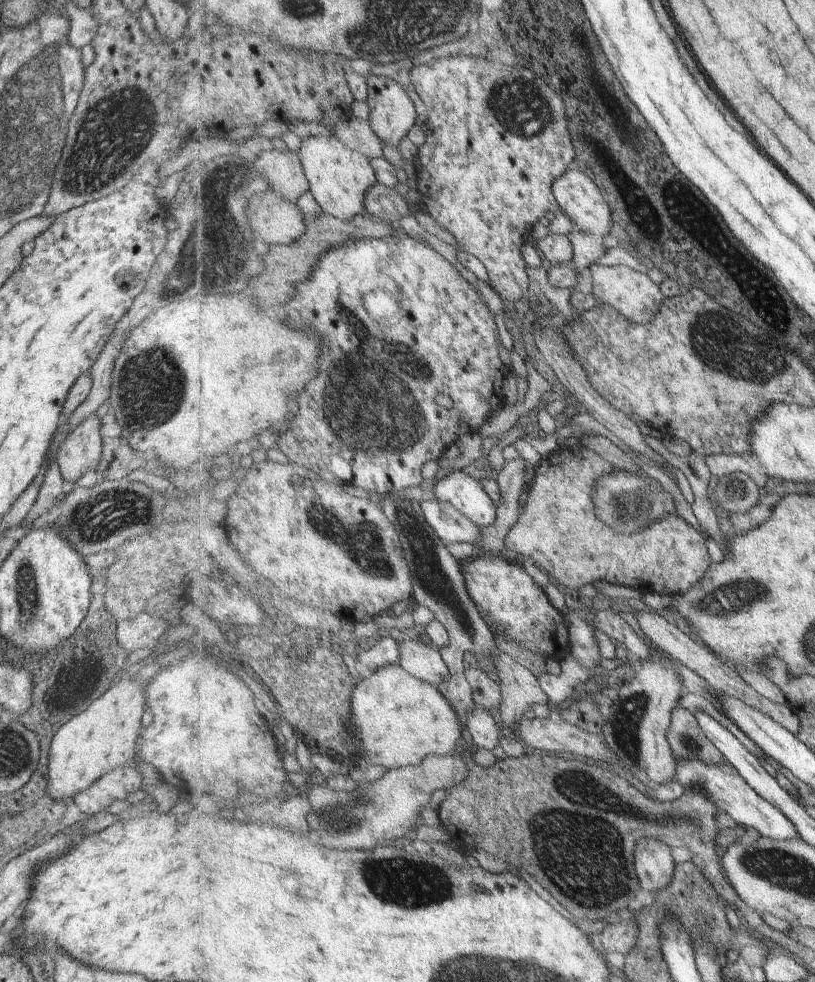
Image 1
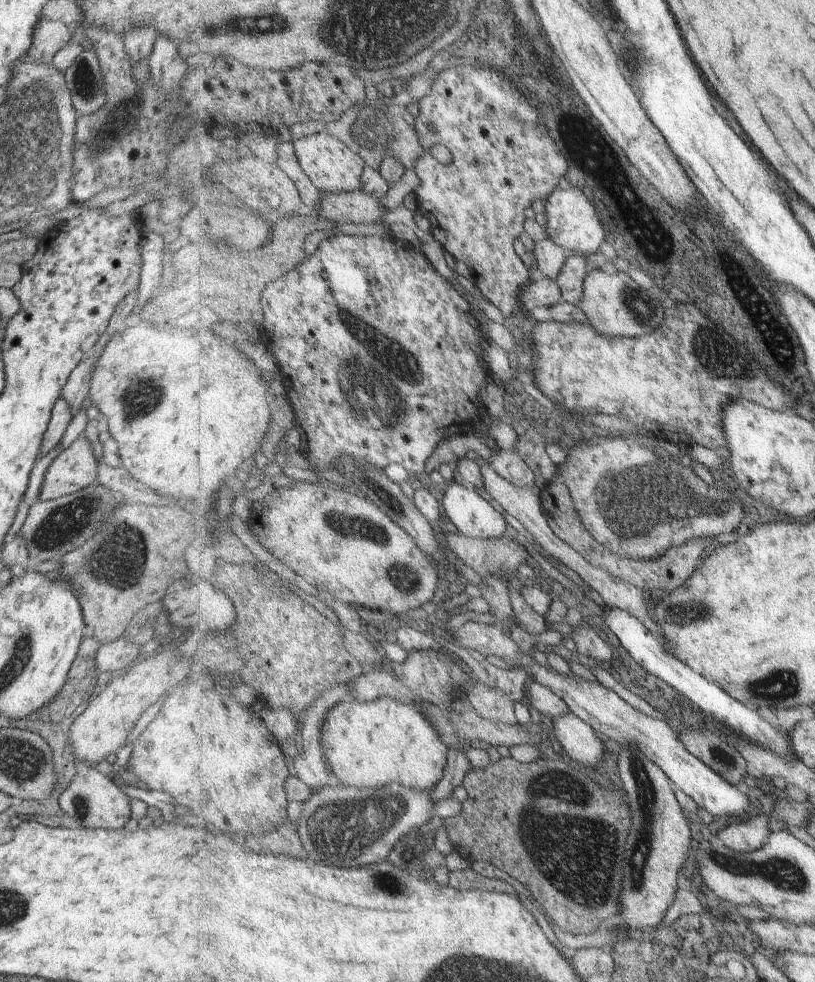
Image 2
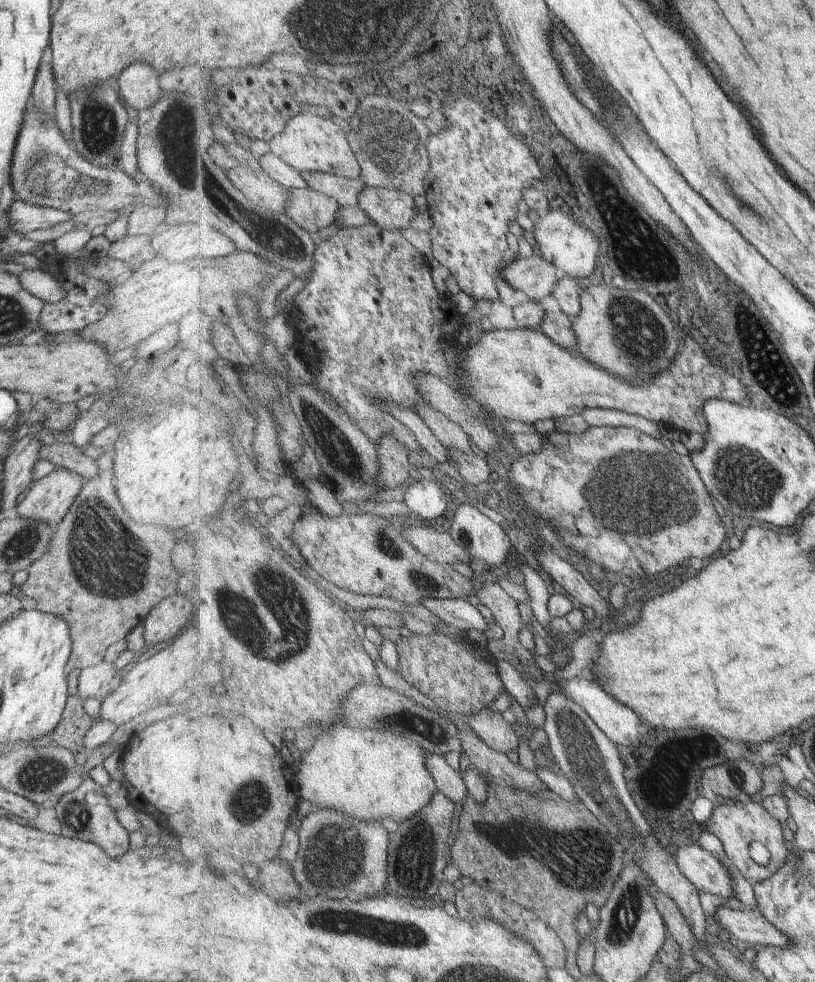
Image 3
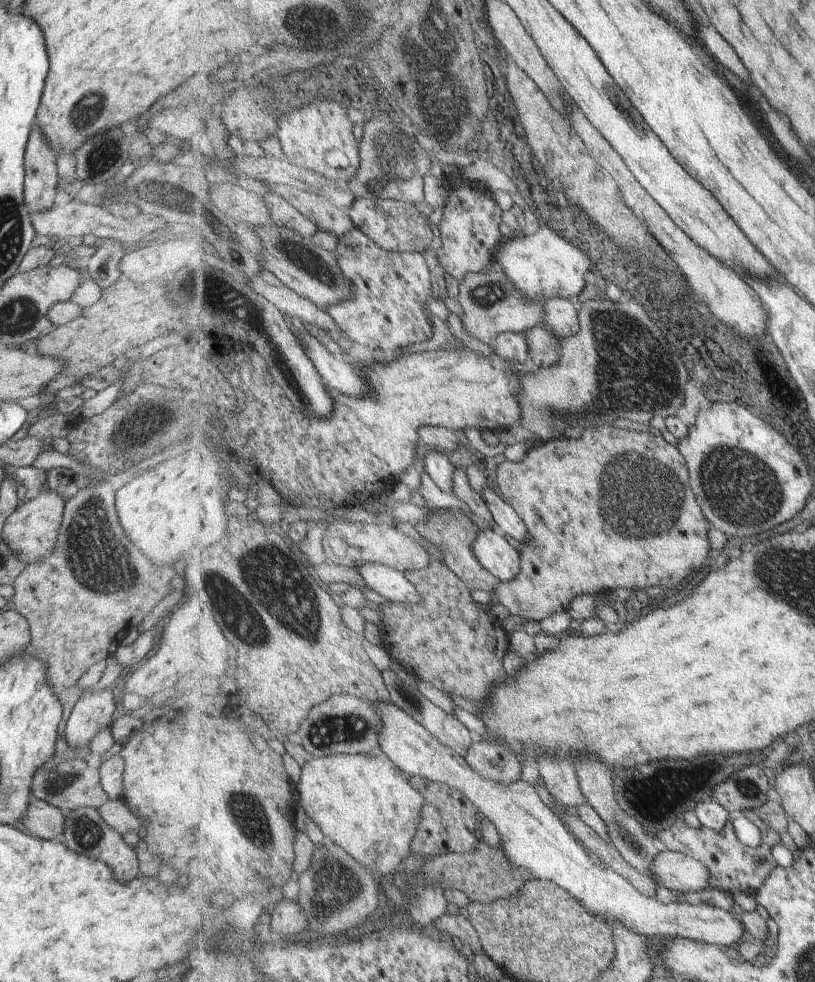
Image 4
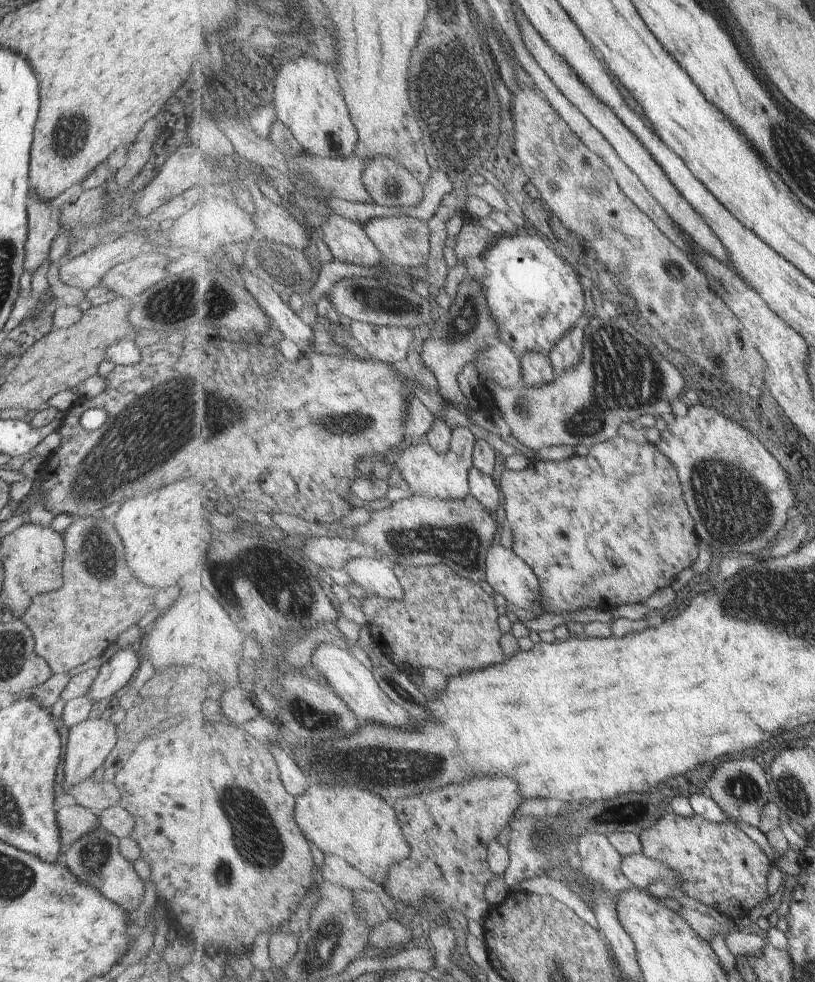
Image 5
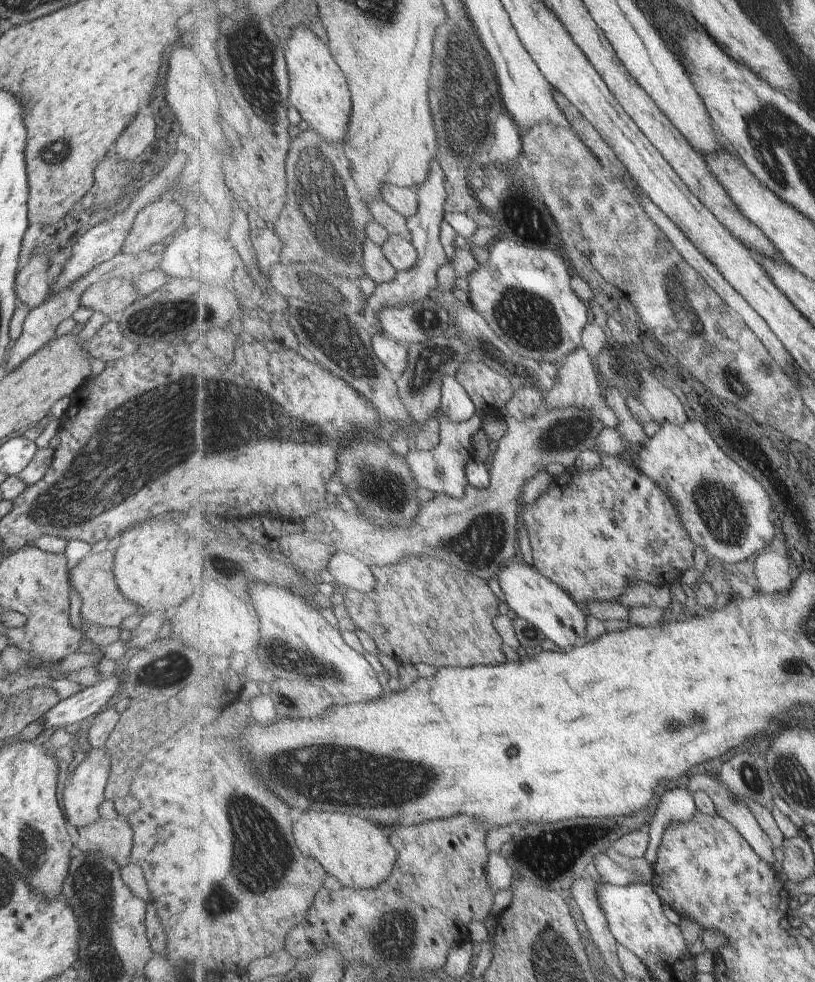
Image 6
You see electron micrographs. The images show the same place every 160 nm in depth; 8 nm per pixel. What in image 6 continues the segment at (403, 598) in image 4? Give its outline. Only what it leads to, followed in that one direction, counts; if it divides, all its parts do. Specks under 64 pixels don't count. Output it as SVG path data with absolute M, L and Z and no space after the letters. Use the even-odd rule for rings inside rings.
M348 553L334 554L329 561L329 572L345 590L356 589L369 593L377 588L378 579L365 562Z

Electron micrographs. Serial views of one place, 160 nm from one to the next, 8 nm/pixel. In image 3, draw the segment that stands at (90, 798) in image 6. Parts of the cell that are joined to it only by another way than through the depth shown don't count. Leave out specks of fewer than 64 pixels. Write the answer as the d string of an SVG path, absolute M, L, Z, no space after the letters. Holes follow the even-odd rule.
M98 662L80 671L78 694L82 701L88 698L101 700L102 695L108 695L121 684L121 673L114 670L114 662Z

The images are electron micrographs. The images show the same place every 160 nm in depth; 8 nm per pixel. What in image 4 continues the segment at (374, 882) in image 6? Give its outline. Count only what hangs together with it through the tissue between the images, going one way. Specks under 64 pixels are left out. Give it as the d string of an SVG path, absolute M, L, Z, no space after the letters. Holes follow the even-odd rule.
M371 752L312 757L303 766L303 778L294 792L327 839L346 848L372 872L400 875L417 838L428 798L394 760L378 760Z

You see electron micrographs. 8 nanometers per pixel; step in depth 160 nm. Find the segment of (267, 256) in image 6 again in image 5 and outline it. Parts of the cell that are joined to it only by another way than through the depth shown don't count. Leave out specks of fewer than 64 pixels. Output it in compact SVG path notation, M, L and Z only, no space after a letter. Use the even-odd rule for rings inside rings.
M253 198L254 222L264 242L281 243L305 253L310 250L306 234L296 218L284 206L277 206L268 198Z

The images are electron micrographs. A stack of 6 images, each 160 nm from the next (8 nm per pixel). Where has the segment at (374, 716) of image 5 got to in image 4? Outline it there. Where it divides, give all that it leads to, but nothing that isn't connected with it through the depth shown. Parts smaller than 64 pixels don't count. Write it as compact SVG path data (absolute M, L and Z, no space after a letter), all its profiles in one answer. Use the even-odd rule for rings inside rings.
M393 701L374 704L384 720L380 746L396 766L412 778L428 778L430 781L450 784L464 792L478 806L482 815L488 816L498 826L512 864L533 874L534 879L558 882L570 890L574 898L578 898L580 904L584 904L592 914L610 919L611 922L622 920L642 936L686 936L732 948L741 942L743 934L748 931L744 922L734 918L734 914L710 902L688 904L676 901L664 904L656 897L642 894L618 872L608 866L598 866L590 858L589 851L570 834L562 819L544 804L534 786L523 780L512 786L490 782L478 774L458 750L444 746L426 726L419 724L398 704Z

